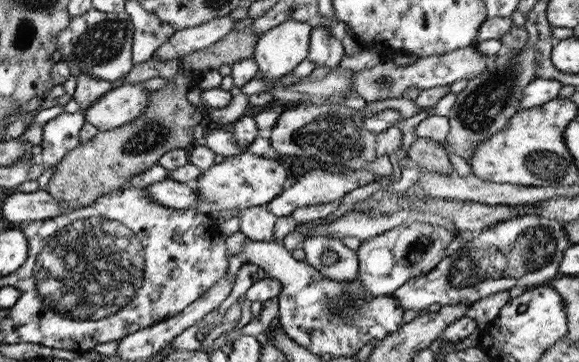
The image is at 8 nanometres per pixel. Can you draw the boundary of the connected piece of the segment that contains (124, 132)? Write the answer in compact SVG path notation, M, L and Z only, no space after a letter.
M250 26L242 27L227 33L209 47L179 58L177 60L179 63L177 73L166 79L167 83L164 87L148 95L146 108L143 108L143 111L135 119L129 120L129 123L121 124L118 128L97 131L88 140L80 141L73 149L66 151L65 155L62 155L62 158L56 163L55 172L53 172L44 190L52 198L55 198L69 214L71 209L82 209L86 205L92 204L98 197L122 187L130 178L138 177L142 171L157 168L157 160L166 152L172 149L188 150L193 145L191 137L193 128L199 124L205 113L199 107L187 102L185 94L203 72L217 70L221 65L231 66L232 63L243 58L251 58L258 36L255 32L252 33Z

